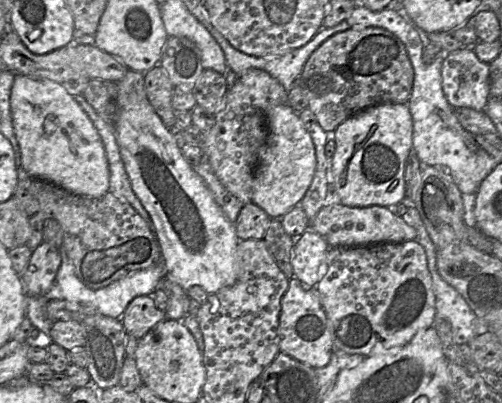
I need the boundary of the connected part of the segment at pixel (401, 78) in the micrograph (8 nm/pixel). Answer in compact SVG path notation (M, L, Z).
M380 27L349 28L324 41L296 79L323 130L332 133L347 118L383 103L407 104L414 70L404 44Z

